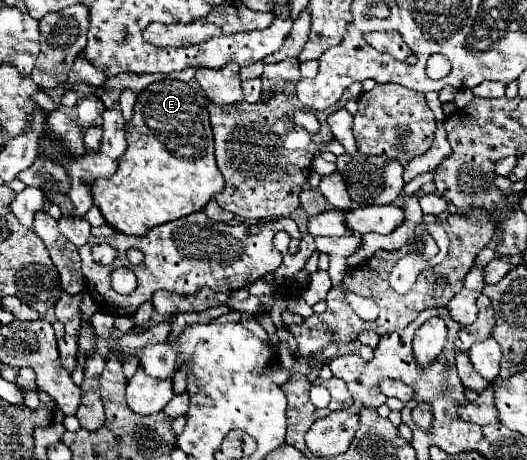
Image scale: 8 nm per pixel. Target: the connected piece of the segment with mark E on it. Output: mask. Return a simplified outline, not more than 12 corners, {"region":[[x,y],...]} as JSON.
{"region":[[142,90],[94,202],[124,234],[224,190],[206,98]]}

